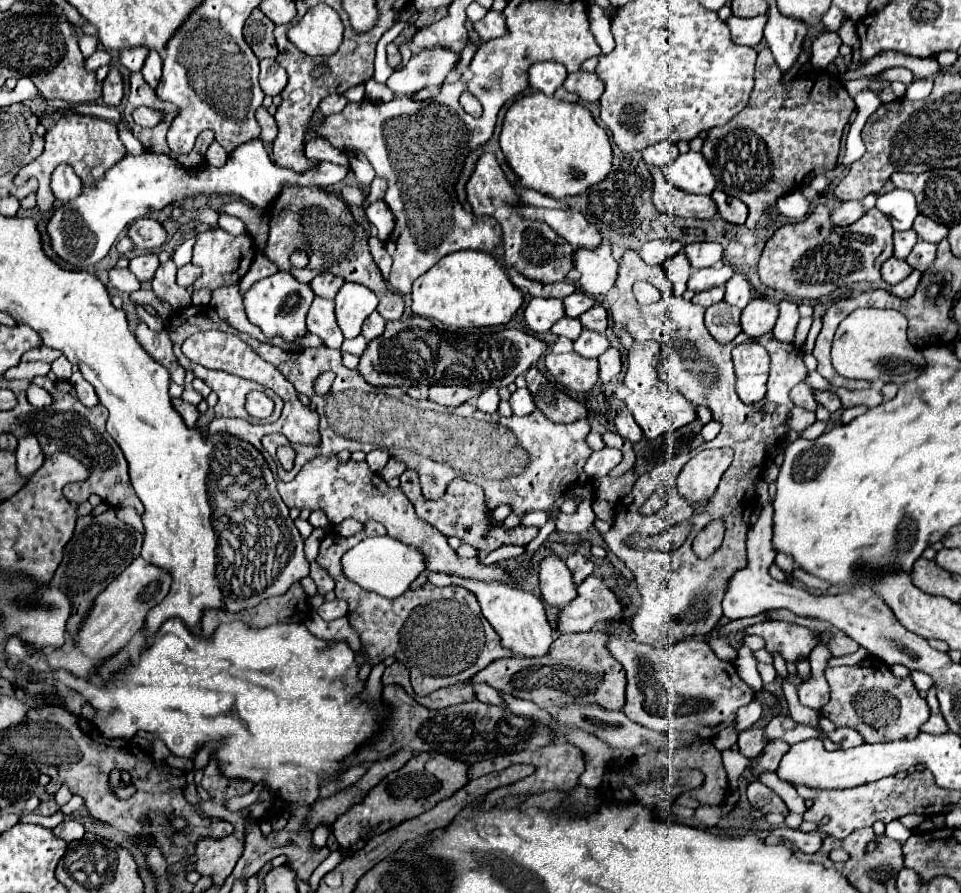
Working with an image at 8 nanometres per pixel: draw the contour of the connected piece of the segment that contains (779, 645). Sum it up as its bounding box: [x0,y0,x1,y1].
[743,621,819,663]

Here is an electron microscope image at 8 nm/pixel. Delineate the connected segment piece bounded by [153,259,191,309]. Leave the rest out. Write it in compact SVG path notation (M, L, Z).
M171 259L167 263L161 263L161 267L153 277L153 293L159 301L169 305L179 305L183 309L187 303L191 303L191 293L177 285L175 273L177 269Z

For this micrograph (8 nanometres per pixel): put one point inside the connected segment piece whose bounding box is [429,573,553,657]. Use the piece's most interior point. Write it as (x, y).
(519, 618)

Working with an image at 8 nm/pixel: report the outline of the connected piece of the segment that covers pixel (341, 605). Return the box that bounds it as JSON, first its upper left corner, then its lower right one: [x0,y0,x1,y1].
[316,599,348,621]

